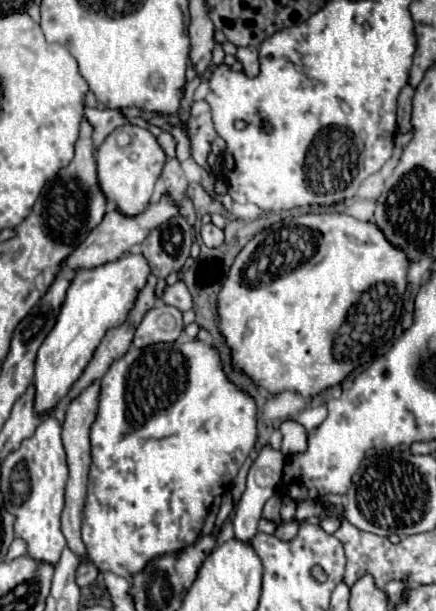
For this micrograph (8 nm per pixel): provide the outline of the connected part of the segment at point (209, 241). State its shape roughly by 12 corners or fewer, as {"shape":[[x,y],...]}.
{"shape":[[204,224],[204,244],[216,248],[224,242],[224,232],[214,224]]}

